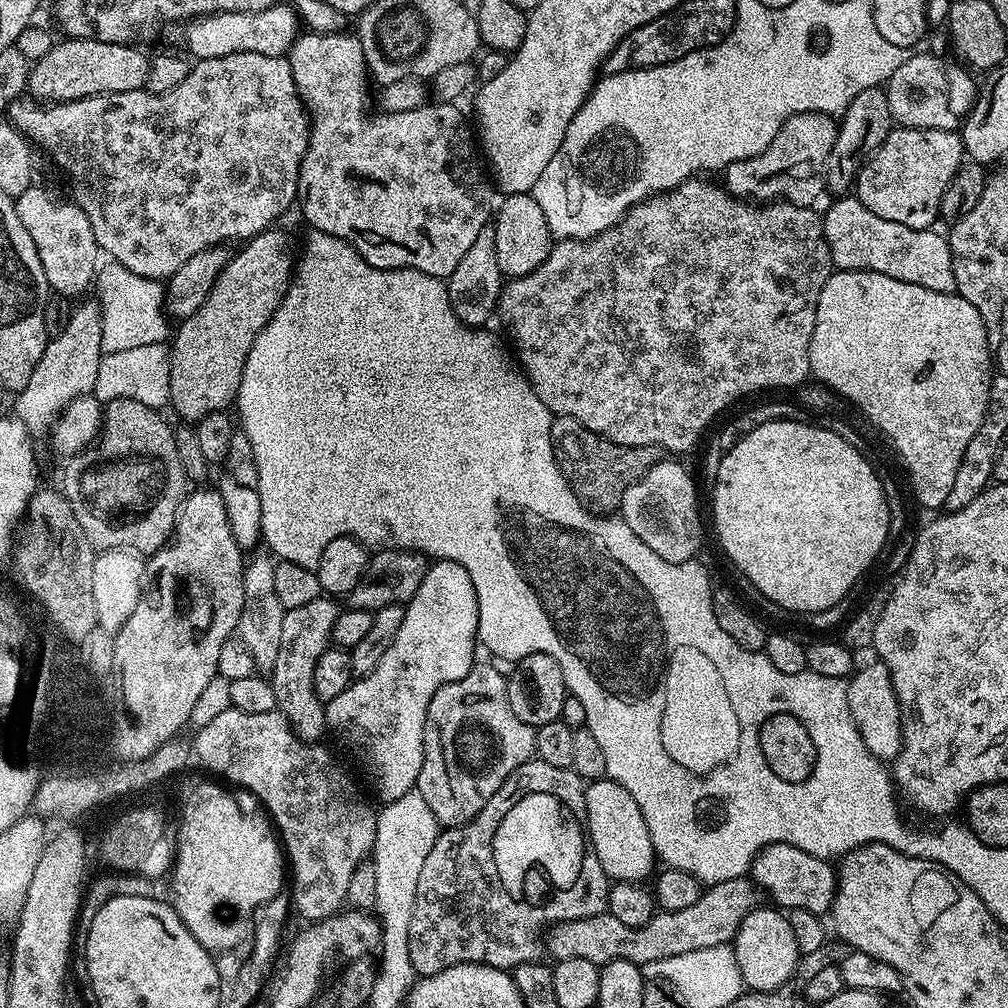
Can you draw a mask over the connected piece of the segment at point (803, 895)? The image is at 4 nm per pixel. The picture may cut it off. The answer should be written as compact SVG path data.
M772 844L752 859L750 878L756 887L772 895L771 903L784 910L810 910L815 916L831 913L836 897L836 868L806 850L789 844Z

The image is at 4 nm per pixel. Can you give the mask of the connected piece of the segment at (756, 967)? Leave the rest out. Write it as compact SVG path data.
M761 906L746 914L746 918L742 918L742 926L738 926L738 934L730 945L730 951L736 955L745 989L753 992L776 990L782 986L782 982L794 974L802 955L798 942L794 942L787 915L776 906Z

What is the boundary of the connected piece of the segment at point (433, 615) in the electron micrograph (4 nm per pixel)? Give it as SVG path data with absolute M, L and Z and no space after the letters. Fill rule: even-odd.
M436 560L429 563L428 573L422 578L422 582L418 586L418 590L412 595L404 609L404 617L402 624L398 626L398 630L394 634L394 638L390 642L390 646L386 650L386 654L382 654L382 662L378 662L378 666L374 666L374 670L368 675L353 679L346 690L342 690L342 694L338 694L338 698L327 701L324 706L324 722L329 729L332 728L340 735L340 740L356 755L356 760L360 763L362 771L368 775L368 780L372 783L372 788L376 791L376 796L380 802L397 800L402 798L402 794L413 791L416 787L416 779L422 770L422 758L424 757L424 723L426 722L426 710L430 706L430 698L434 698L434 694L442 686L446 686L450 682L458 682L458 678L466 678L466 674L477 663L476 648L478 649L478 598L474 594L474 582L470 582L470 574L466 574L466 570L462 570L462 566L458 566L458 562L453 560Z

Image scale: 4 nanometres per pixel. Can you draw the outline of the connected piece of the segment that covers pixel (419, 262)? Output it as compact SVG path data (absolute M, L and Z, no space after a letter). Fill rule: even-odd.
M305 31L303 34L297 35L295 42L292 44L292 49L288 51L286 57L290 66L290 74L294 78L294 86L298 90L300 100L304 104L304 111L308 113L310 121L308 145L300 163L300 177L298 178L298 190L296 191L298 209L300 208L301 214L312 223L311 227L315 231L342 238L354 250L358 250L358 254L362 254L362 258L366 258L366 262L370 262L370 266L375 268L413 268L422 274L430 274L441 278L450 277L457 269L458 262L465 257L466 250L473 245L474 238L478 238L478 234L482 232L483 228L490 224L490 217L494 212L494 200L492 204L493 189L490 187L489 177L482 167L473 129L470 127L469 121L468 124L464 121L464 116L456 109L457 105L455 103L429 102L423 104L418 110L381 111L380 116L368 116L368 84L370 85L368 63L362 54L359 35L348 35L347 31Z

